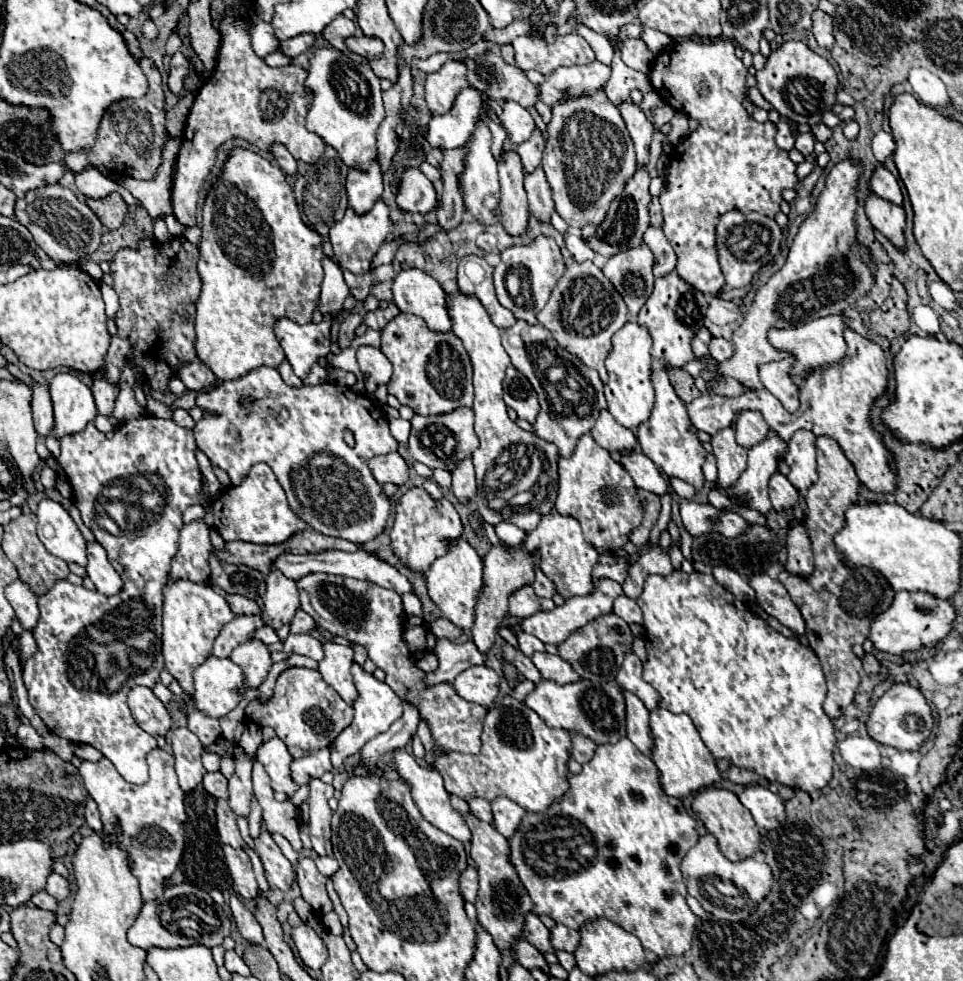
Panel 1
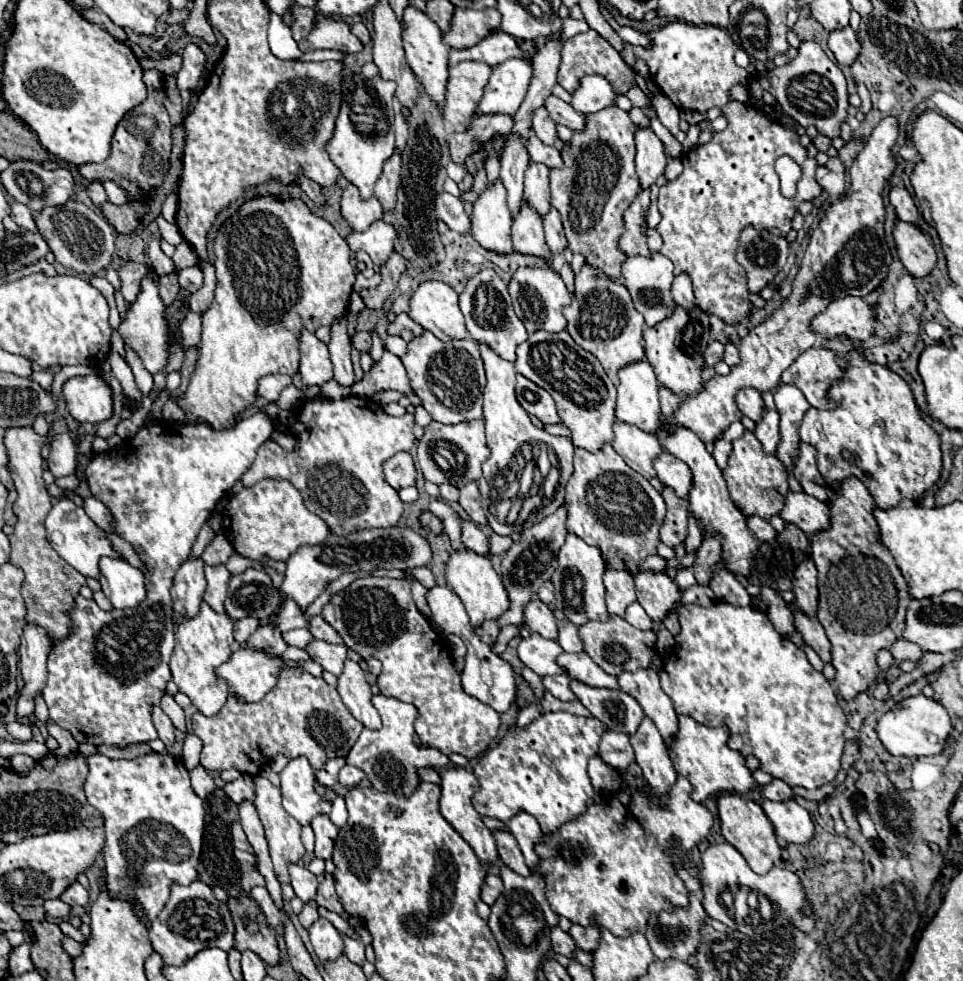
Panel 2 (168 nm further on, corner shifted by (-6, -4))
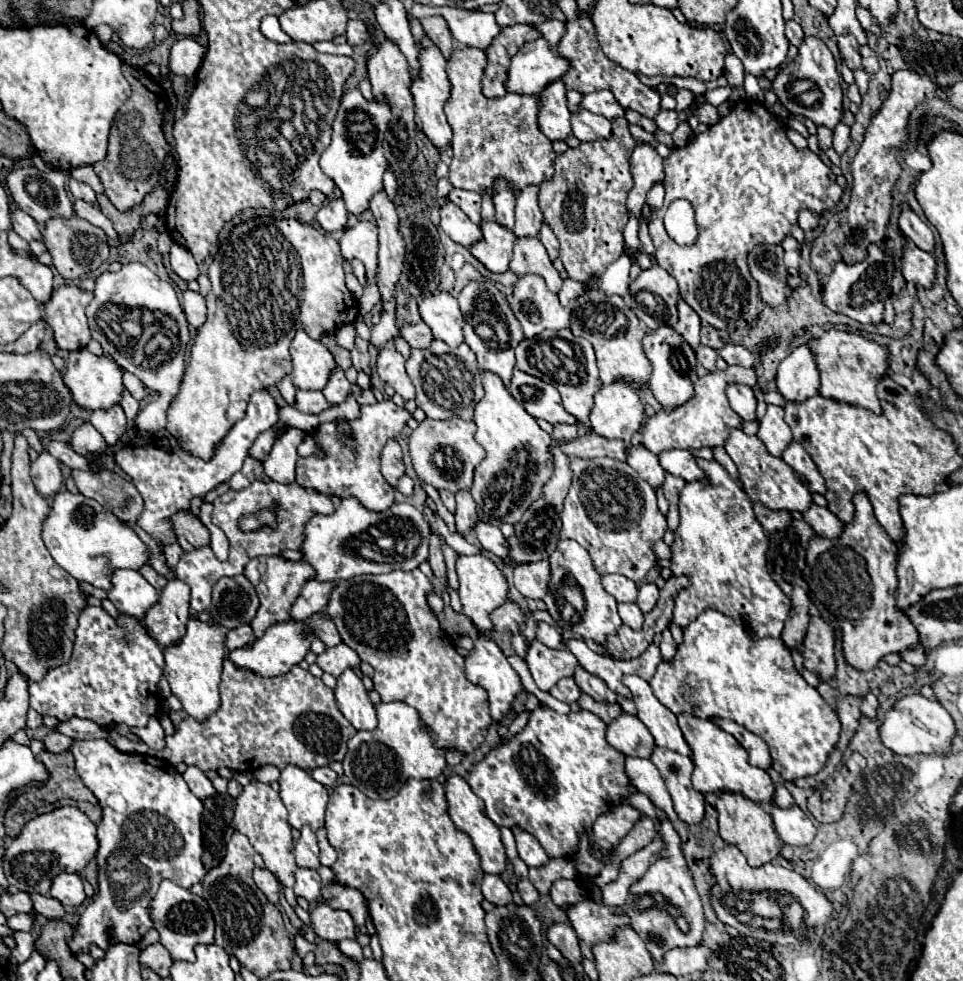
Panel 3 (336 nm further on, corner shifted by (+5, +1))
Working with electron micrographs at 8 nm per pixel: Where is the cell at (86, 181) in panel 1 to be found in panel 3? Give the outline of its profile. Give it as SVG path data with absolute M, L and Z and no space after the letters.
M71 178L71 180L69 180L69 190L71 190L71 194L73 194L75 198L81 198L81 200L85 200L85 202L89 202L89 204L95 204L95 192L93 192L93 188L91 188L89 184Z

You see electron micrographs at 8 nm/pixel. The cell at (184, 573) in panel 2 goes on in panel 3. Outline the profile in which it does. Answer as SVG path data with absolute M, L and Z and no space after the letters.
M171 580L161 590L159 610L147 614L145 626L149 628L149 634L157 640L157 644L161 644L161 648L167 648L169 644L177 644L181 636L185 636L189 616L189 588L181 580Z

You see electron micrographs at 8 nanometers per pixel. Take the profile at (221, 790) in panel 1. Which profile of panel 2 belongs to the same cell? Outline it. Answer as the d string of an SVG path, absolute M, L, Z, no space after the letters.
M242 775L240 779L232 781L232 783L226 783L224 785L224 793L234 801L234 803L240 803L244 799L254 799L254 783L248 775Z

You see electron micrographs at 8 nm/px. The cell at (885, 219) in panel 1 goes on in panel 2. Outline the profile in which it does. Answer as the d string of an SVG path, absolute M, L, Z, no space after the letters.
M896 219L892 233L898 257L908 269L908 273L912 277L926 277L936 263L936 251L932 247L932 241L924 237L916 225L900 219Z

